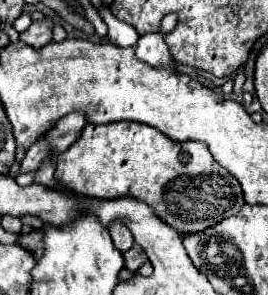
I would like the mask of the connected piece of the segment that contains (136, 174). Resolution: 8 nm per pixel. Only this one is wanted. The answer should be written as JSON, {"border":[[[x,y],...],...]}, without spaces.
{"border":[[[111,122],[111,124],[87,124],[79,138],[61,154],[55,156],[55,180],[67,186],[71,192],[89,198],[119,198],[133,196],[147,202],[153,212],[181,236],[201,232],[217,222],[233,216],[245,204],[239,182],[219,166],[201,142],[173,142],[165,134],[147,124],[137,122]]]}

